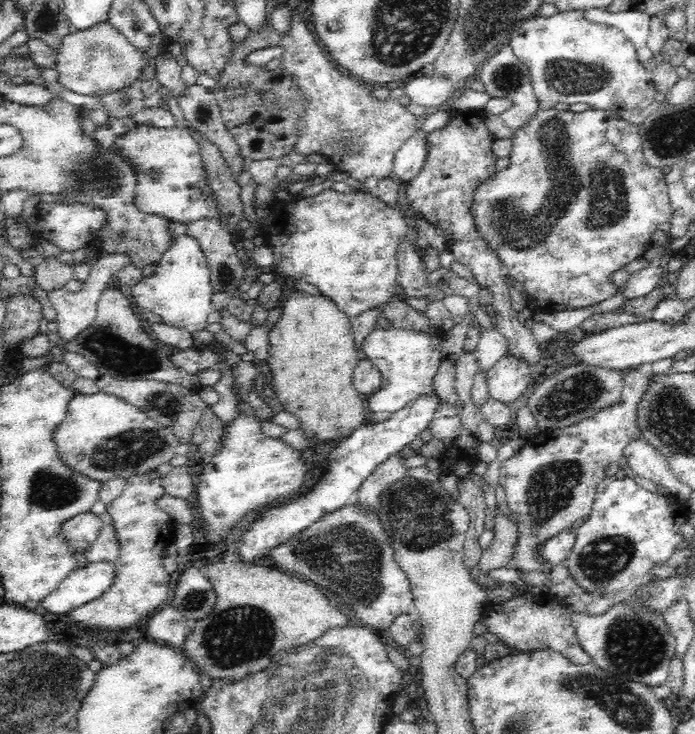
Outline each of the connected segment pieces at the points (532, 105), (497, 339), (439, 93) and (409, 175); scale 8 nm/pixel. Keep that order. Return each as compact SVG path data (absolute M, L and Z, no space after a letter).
M507 42L500 47L500 51L488 57L487 60L479 67L476 74L478 80L482 81L486 91L492 98L506 98L512 106L508 110L502 112L500 117L506 126L512 129L528 126L530 120L540 112L540 102L535 95L532 81L530 78L530 69L528 65L512 50L512 47Z
M480 327L480 342L474 351L477 355L477 371L486 374L505 356L511 354L508 340L499 331L490 331Z
M436 76L415 77L404 85L404 92L412 104L426 108L443 108L452 96L458 93L458 86L449 86L445 78Z
M418 128L395 154L391 174L403 186L406 186L420 172L424 164L425 152L427 151L425 150L426 137L426 133Z

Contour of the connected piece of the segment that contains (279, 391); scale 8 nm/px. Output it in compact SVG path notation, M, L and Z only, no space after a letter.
M293 289L282 305L280 320L270 330L270 350L266 364L270 365L272 374L272 392L282 404L284 412L292 412L292 416L298 418L300 433L312 441L312 446L342 443L365 420L365 396L353 385L353 372L359 359L351 327L348 316L330 298Z

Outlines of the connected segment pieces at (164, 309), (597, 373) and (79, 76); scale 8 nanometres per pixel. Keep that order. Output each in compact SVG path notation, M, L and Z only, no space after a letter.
M184 233L173 240L172 246L156 263L156 271L151 277L142 277L124 289L138 311L155 313L165 324L184 328L193 334L196 331L206 330L209 326L207 317L215 311L214 290L209 269L198 237Z
M580 364L571 365L560 368L558 374L548 376L542 384L536 386L528 398L527 407L537 420L539 432L568 428L576 422L594 416L598 410L618 403L623 386L624 373L620 371L608 371Z
M109 22L88 30L71 31L61 38L55 50L57 82L65 89L84 96L114 92L138 81L145 65L143 53Z

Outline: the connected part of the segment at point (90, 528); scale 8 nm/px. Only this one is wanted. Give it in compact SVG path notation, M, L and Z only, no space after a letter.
M88 511L63 522L59 533L66 541L67 548L78 555L78 552L88 550L90 544L96 540L97 530L100 530L101 524L100 516Z

